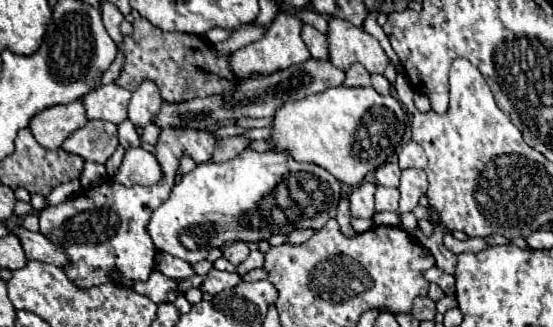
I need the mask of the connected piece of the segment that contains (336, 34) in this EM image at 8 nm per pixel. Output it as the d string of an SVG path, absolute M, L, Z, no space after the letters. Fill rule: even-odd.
M339 17L329 19L327 29L329 61L339 69L349 69L353 63L361 63L369 73L385 73L389 63L379 41L367 31L343 21Z

